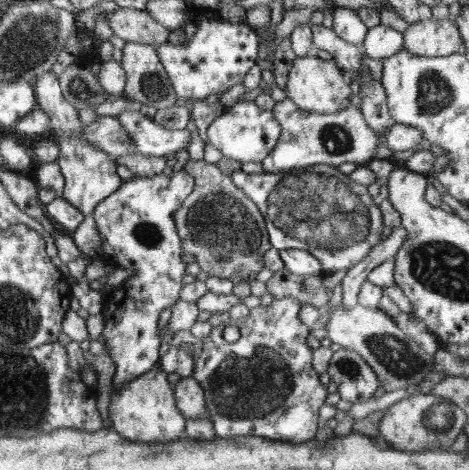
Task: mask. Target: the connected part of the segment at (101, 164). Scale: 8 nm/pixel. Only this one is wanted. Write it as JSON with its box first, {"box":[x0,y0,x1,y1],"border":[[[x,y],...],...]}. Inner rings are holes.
{"box":[33,69,121,216],"border":[[[46,69],[36,78],[33,85],[38,107],[49,116],[52,132],[55,134],[54,138],[59,144],[59,157],[57,157],[56,163],[60,166],[65,181],[61,196],[77,207],[84,216],[92,214],[97,204],[121,186],[117,163],[113,157],[99,147],[85,141],[83,131],[81,131],[83,123],[79,119],[79,110],[62,95],[60,83],[54,73]]]}

